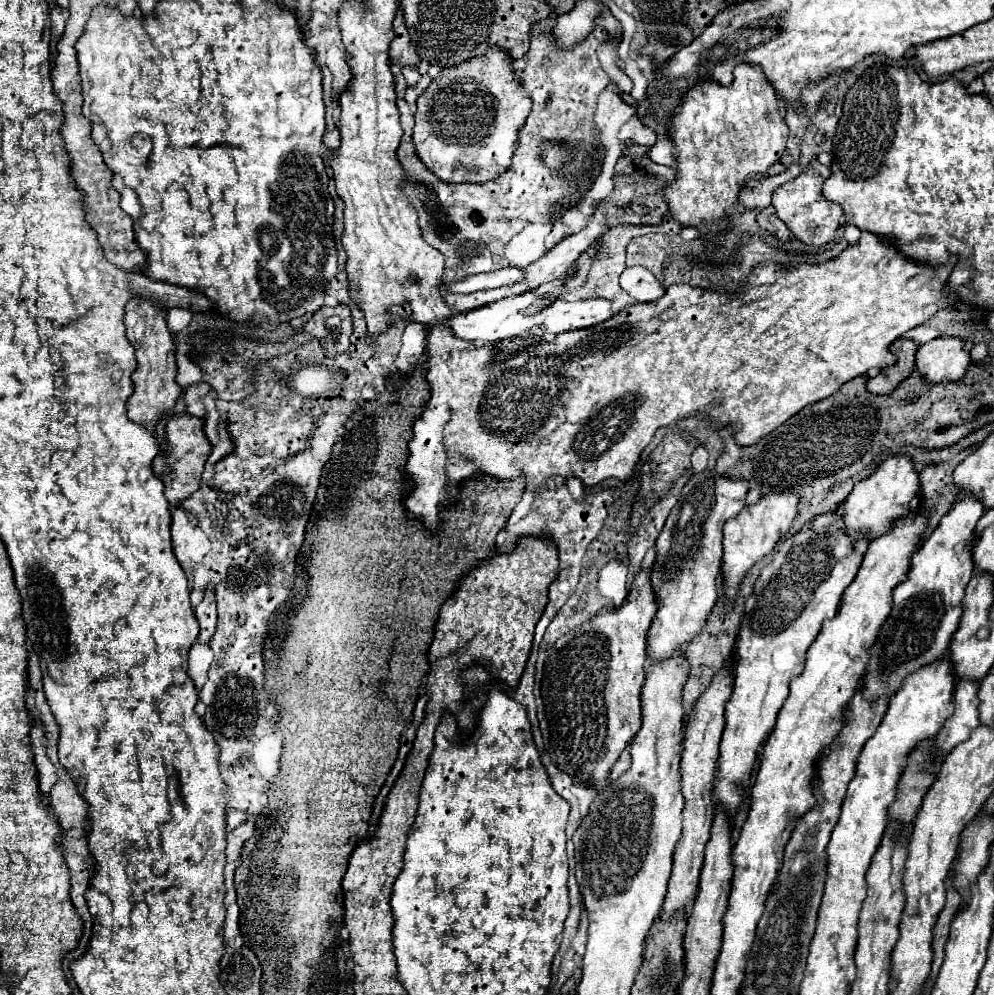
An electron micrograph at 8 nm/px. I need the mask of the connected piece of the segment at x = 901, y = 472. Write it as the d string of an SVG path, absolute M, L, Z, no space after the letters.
M907 455L889 457L879 465L879 469L871 477L857 483L851 495L847 497L847 501L843 503L843 521L845 521L847 533L857 541L859 539L873 541L889 533L895 527L895 521L911 513L909 501L913 499L913 495L917 495L917 491L919 491L919 477L917 477L917 471L913 469L911 459Z

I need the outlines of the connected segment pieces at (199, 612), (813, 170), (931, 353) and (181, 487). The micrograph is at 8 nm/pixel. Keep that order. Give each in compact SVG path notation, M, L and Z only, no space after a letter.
M211 585L205 587L205 597L203 601L195 607L195 617L199 621L201 633L199 633L199 643L207 643L211 635L215 633L215 623L217 623L217 607L215 607L215 595Z
M817 159L811 161L797 179L781 185L779 189L775 189L773 193L773 207L775 207L775 215L789 227L789 231L805 245L811 247L825 247L833 241L837 229L841 227L841 207L835 203L829 203L823 193L821 187L823 183L831 177L831 167L819 163Z
M937 337L919 347L915 359L915 371L927 383L951 383L959 381L969 367L969 351L965 343L955 337Z
M173 415L167 421L167 451L163 451L155 461L153 461L153 471L157 477L161 477L163 485L165 485L165 497L169 501L169 505L181 505L189 495L193 495L199 489L201 483L201 473L205 467L205 461L211 453L211 443L205 437L203 431L203 421L199 417L191 417L191 415Z

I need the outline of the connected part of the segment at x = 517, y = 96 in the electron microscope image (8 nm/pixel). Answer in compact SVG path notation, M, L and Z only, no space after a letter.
M489 49L483 57L443 69L417 99L415 153L435 177L447 183L485 183L507 171L531 99L511 69L511 57Z

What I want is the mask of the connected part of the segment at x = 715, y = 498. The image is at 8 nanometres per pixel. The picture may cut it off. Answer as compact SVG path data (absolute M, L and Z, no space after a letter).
M713 471L695 473L683 487L677 505L671 509L661 535L657 537L657 557L651 569L651 587L657 597L657 615L647 631L647 655L651 661L667 661L695 639L715 607L717 575L723 555L723 525L745 507L747 483L719 477Z

